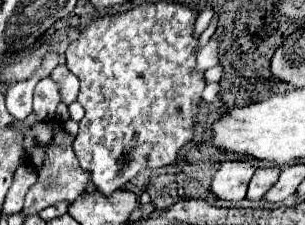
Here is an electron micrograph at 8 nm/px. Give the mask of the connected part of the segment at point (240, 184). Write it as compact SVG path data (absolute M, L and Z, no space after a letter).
M246 160L224 162L212 178L210 192L220 200L242 200L246 198L246 188L256 168Z

